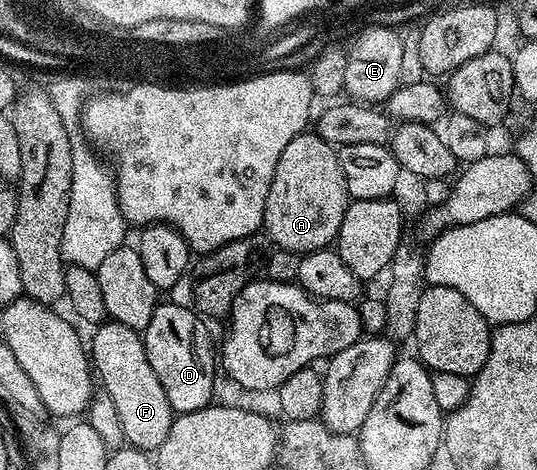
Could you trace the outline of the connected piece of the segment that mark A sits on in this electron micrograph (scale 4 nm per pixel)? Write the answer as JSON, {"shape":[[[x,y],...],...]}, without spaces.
{"shape":[[[304,133],[285,145],[277,169],[273,169],[269,197],[265,197],[262,230],[276,248],[293,251],[300,257],[308,251],[321,251],[338,240],[348,202],[338,150],[319,134]]]}

